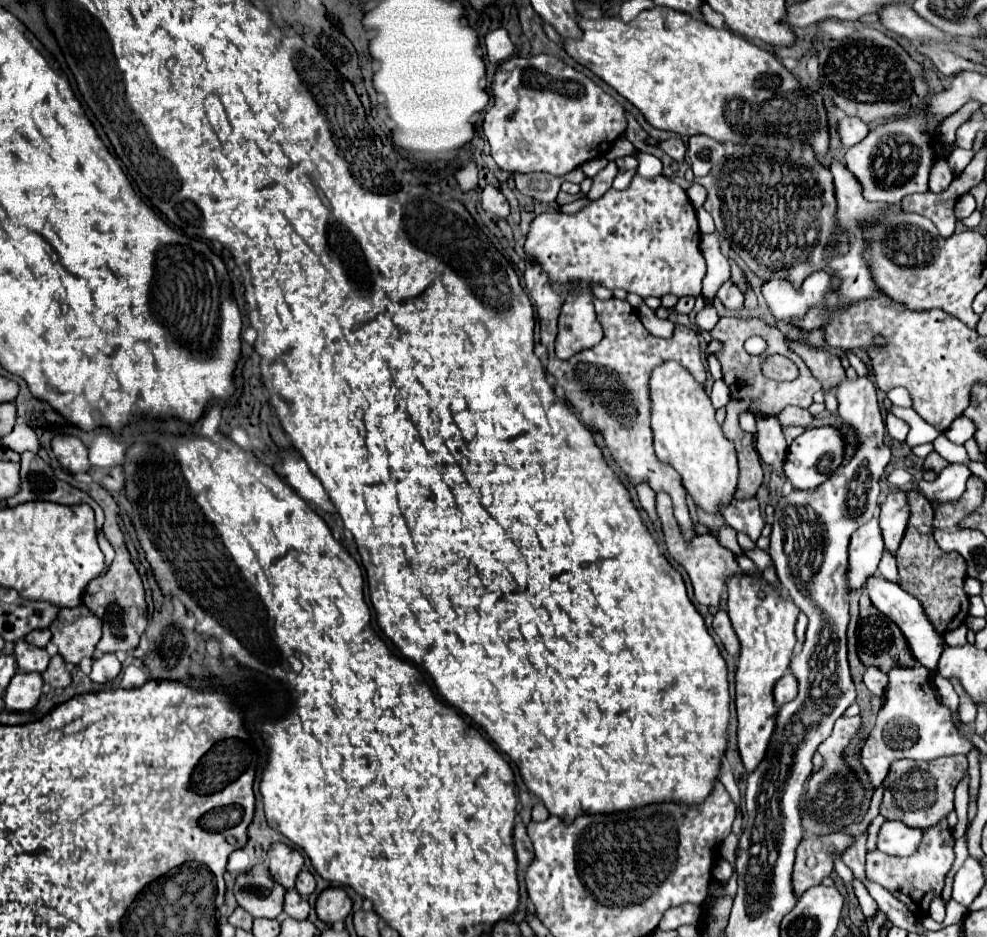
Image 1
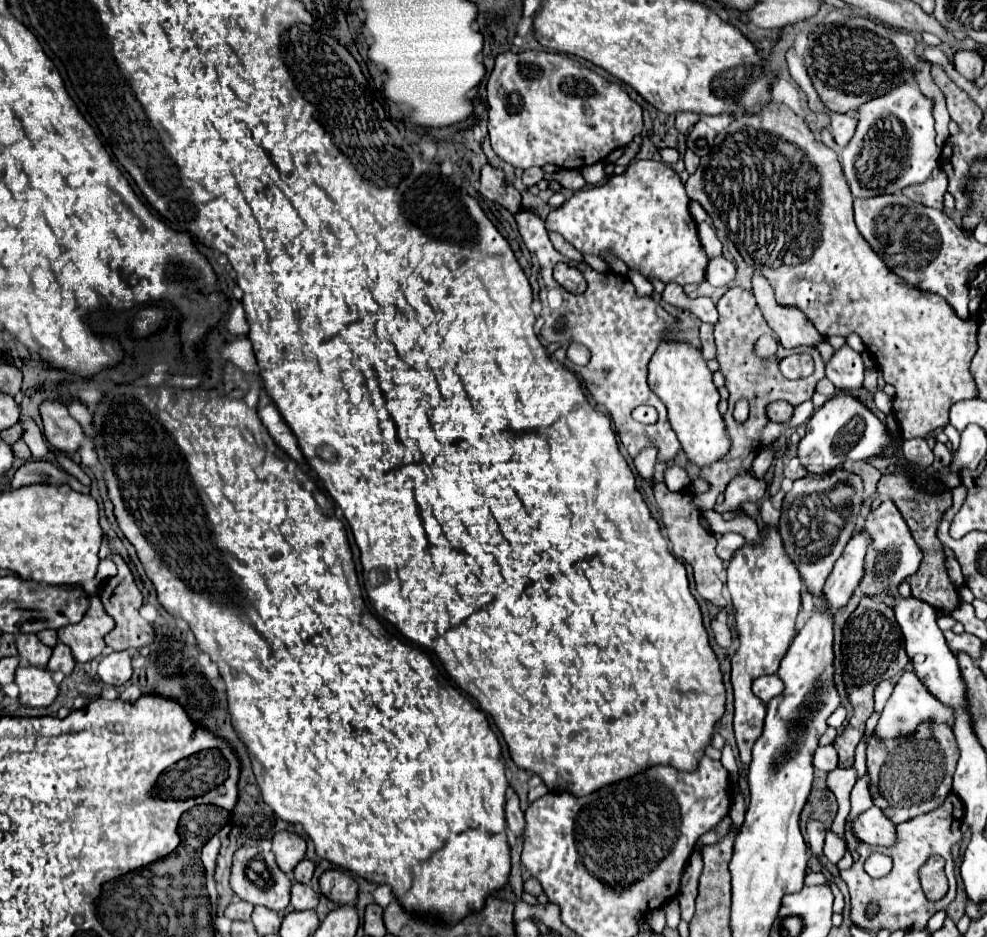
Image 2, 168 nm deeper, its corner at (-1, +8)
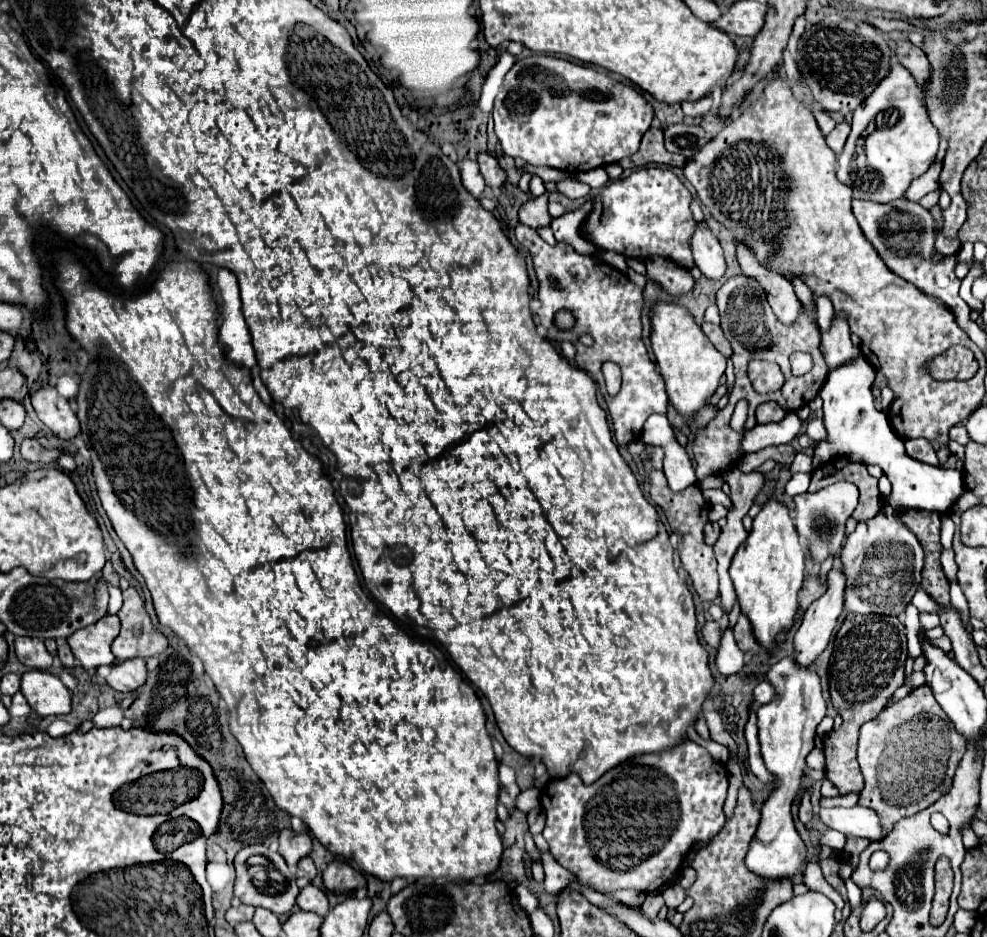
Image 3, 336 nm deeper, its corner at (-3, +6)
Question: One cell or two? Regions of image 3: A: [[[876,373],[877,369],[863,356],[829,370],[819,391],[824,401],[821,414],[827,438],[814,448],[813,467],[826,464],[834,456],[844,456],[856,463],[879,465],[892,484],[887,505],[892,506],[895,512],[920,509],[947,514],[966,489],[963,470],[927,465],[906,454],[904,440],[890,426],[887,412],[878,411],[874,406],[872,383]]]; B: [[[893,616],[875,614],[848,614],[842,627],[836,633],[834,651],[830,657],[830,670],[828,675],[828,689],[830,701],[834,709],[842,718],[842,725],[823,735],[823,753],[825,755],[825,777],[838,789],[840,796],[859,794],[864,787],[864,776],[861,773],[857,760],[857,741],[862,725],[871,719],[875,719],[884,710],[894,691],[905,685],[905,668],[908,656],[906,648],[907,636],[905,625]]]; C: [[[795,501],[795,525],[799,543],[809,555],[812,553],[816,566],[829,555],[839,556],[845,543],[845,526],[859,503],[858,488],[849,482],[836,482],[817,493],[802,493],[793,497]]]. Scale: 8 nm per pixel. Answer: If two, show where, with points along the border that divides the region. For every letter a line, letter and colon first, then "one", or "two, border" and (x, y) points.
A: one
B: one
C: one

